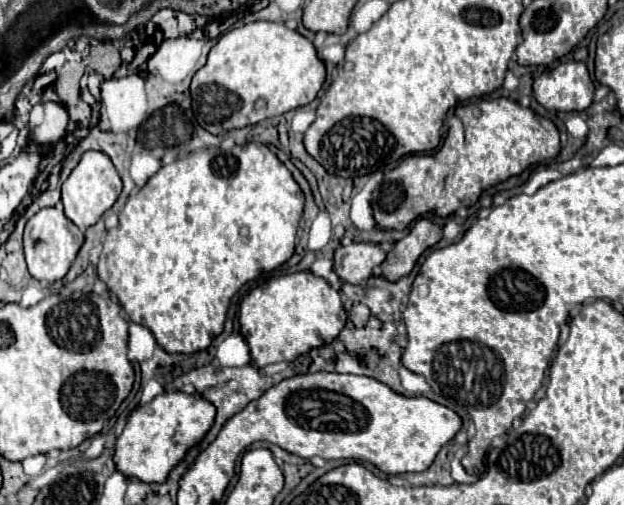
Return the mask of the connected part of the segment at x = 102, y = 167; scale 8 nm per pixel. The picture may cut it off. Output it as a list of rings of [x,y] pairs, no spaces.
[[[101,151],[83,153],[79,165],[71,171],[67,181],[63,183],[63,205],[65,215],[79,227],[87,229],[99,221],[99,217],[117,201],[121,193],[121,177],[111,163],[111,159]]]

